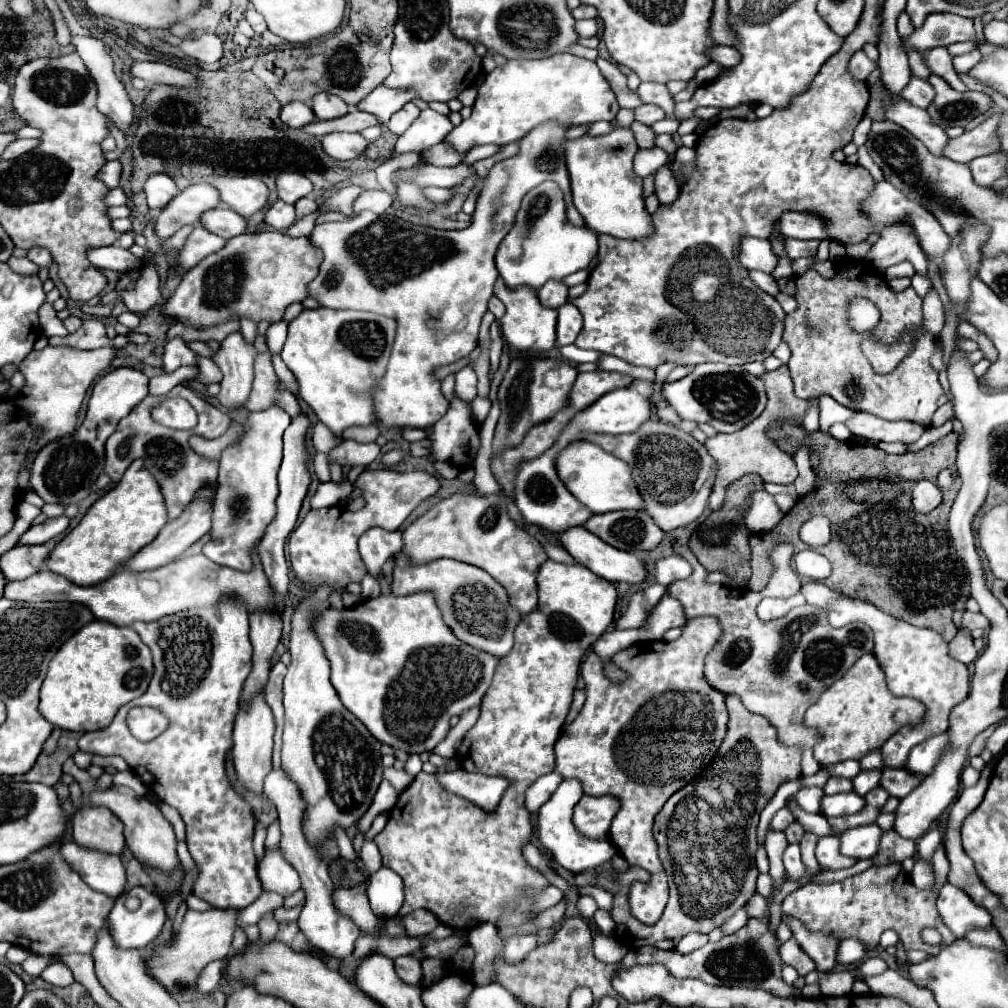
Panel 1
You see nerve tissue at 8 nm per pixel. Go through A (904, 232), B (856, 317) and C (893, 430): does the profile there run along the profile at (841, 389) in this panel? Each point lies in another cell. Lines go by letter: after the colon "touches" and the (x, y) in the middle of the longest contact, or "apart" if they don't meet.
A: touches (873, 264)
B: touches (848, 320)
C: touches (884, 418)

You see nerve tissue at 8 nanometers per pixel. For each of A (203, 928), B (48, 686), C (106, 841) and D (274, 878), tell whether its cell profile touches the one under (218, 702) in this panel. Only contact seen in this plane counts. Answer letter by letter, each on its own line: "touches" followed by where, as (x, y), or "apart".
A: touches (226, 907)
B: touches (147, 687)
C: apart
D: touches (258, 877)

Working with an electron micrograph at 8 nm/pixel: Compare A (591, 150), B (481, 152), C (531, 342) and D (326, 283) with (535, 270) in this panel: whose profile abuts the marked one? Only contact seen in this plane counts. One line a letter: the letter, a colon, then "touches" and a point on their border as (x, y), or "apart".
A: touches (592, 230)
B: apart
C: touches (515, 288)
D: touches (519, 209)

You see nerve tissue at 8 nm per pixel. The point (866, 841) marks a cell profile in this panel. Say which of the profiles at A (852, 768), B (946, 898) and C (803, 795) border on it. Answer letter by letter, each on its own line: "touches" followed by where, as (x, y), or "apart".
A: apart
B: apart
C: apart

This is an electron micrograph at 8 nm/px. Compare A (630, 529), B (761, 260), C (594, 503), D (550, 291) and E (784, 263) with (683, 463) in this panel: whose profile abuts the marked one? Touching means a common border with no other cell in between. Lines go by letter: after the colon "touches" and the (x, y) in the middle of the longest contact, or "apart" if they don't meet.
A: touches (654, 520)
B: apart
C: touches (626, 463)
D: apart
E: apart

